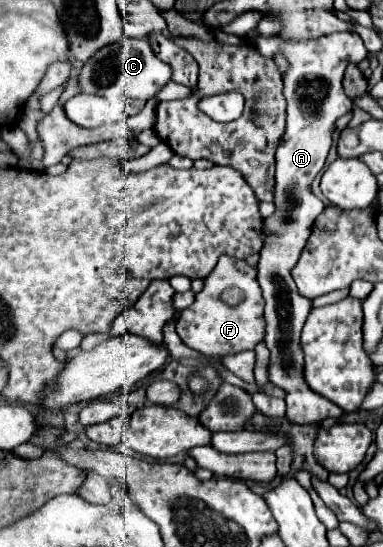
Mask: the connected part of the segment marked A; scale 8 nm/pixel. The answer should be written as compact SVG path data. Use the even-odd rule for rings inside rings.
M251 29L245 35L245 41L251 41L263 57L283 55L289 63L289 69L283 75L283 95L287 99L287 127L275 151L275 213L263 217L265 245L259 251L259 263L255 269L265 299L265 345L271 353L267 367L269 383L285 391L287 419L297 425L311 425L327 417L341 417L343 411L323 395L315 393L303 377L305 365L299 337L303 323L311 311L311 301L299 295L291 277L291 269L297 263L311 235L311 227L317 215L325 207L311 193L311 183L325 165L327 153L333 143L335 121L349 113L353 107L351 99L345 95L341 85L343 67L347 67L347 63L359 63L367 57L367 51L363 39L353 31L331 33L317 39L289 41L281 35L263 37L257 29Z

